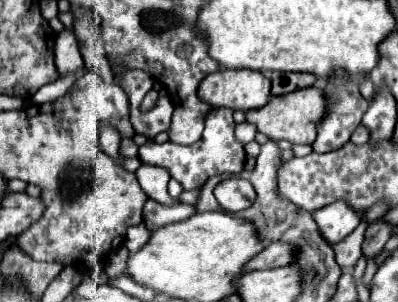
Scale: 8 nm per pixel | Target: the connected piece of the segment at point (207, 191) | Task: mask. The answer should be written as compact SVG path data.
M218 175L218 177L212 177L212 179L208 179L208 183L204 183L204 187L200 189L200 195L198 195L198 201L196 201L196 211L198 213L204 213L204 211L224 211L222 207L220 207L220 203L216 201L216 197L214 197L214 187L220 183L220 179L222 179L222 175Z

